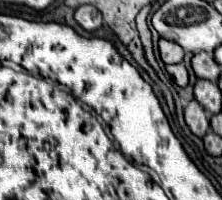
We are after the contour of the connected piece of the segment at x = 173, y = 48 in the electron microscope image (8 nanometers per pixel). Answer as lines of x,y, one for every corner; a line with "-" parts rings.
159,39
159,55
161,55
161,61
165,65
183,61
183,49
179,49
179,45
175,45
167,39

